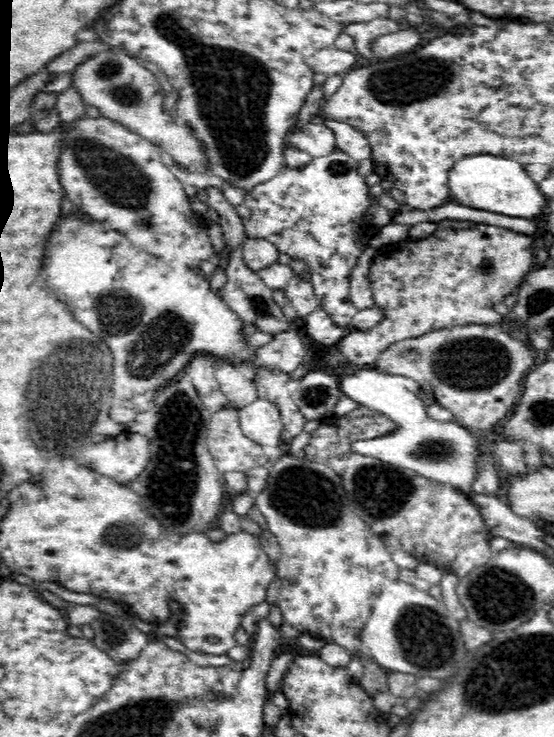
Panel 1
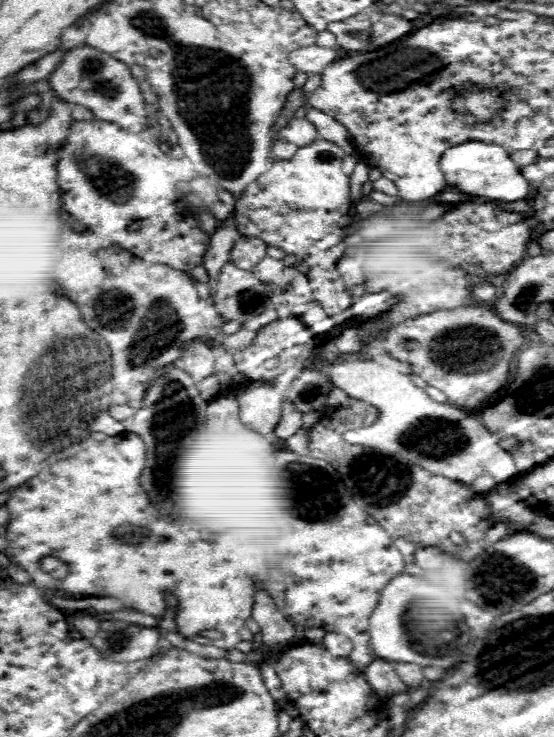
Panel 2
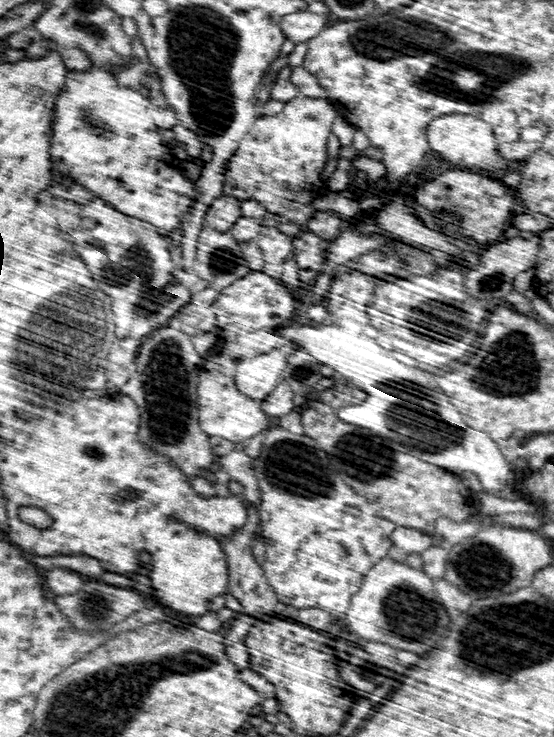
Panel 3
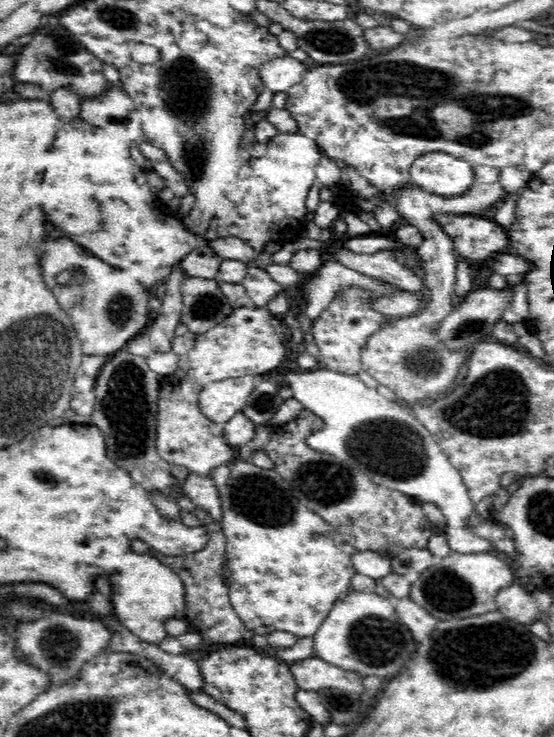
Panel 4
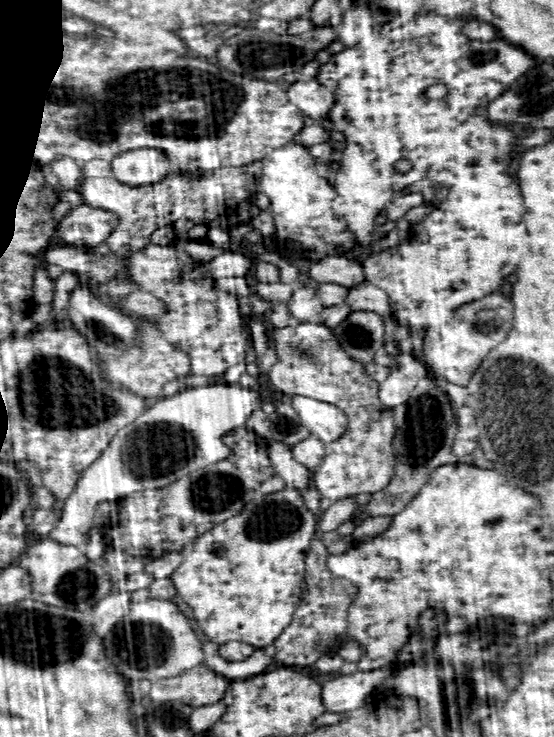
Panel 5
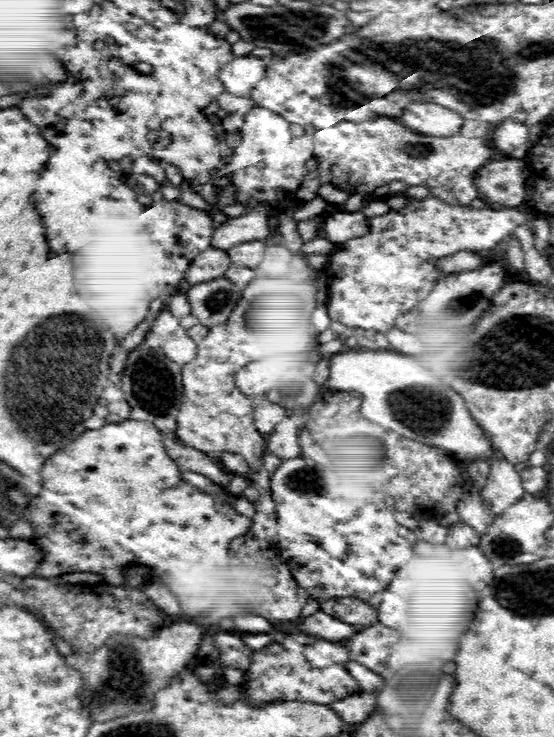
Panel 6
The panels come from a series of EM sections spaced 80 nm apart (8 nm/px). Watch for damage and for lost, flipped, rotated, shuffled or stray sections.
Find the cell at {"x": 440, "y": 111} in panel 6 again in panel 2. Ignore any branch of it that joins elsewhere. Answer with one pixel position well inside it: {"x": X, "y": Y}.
{"x": 482, "y": 169}

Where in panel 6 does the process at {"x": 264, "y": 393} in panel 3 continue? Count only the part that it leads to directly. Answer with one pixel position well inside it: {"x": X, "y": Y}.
{"x": 258, "y": 378}

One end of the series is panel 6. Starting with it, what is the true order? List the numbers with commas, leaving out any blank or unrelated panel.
6, 5, 4, 3, 2, 1

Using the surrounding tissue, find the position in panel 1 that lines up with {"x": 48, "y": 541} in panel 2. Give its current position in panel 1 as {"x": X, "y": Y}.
{"x": 47, "y": 539}

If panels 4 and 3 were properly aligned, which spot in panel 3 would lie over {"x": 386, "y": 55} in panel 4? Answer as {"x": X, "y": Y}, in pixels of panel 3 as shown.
{"x": 403, "y": 13}

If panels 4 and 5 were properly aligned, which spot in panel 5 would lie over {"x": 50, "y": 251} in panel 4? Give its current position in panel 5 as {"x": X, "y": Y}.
{"x": 515, "y": 298}

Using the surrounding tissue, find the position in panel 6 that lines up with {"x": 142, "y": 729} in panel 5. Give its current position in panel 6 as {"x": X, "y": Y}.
{"x": 437, "y": 690}

